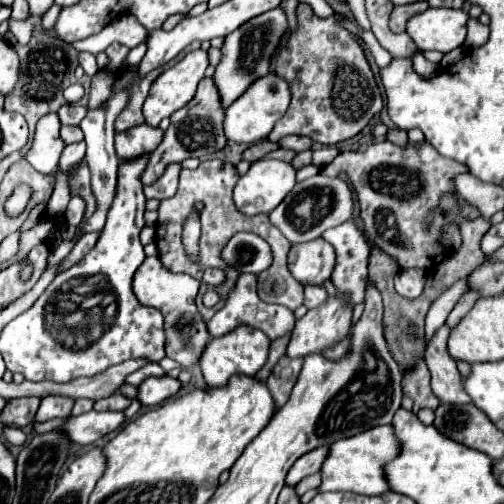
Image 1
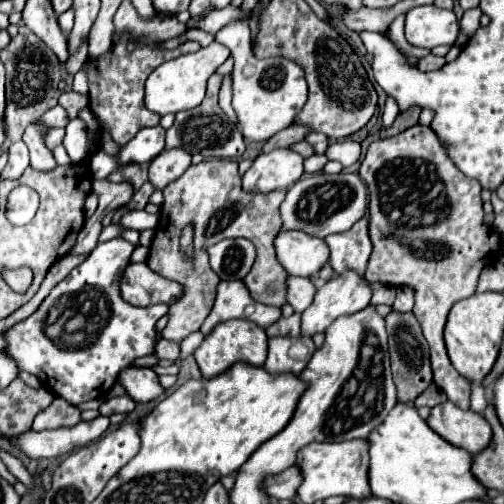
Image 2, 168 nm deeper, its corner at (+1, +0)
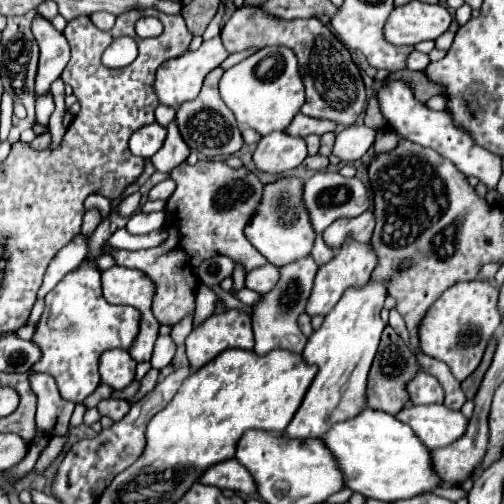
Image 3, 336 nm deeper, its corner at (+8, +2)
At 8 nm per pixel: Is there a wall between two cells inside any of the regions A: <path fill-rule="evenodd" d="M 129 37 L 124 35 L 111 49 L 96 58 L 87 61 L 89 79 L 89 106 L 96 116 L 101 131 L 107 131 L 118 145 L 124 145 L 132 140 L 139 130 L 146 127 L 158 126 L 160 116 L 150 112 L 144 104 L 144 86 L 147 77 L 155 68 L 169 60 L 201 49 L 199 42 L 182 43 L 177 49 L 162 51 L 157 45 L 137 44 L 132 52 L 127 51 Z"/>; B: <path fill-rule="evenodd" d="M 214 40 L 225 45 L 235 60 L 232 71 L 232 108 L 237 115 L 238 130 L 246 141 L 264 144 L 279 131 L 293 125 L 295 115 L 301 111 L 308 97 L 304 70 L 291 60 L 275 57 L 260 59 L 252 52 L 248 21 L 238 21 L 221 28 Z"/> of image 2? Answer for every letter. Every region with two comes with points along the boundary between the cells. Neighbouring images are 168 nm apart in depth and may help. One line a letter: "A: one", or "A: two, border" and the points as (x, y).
A: one
B: one

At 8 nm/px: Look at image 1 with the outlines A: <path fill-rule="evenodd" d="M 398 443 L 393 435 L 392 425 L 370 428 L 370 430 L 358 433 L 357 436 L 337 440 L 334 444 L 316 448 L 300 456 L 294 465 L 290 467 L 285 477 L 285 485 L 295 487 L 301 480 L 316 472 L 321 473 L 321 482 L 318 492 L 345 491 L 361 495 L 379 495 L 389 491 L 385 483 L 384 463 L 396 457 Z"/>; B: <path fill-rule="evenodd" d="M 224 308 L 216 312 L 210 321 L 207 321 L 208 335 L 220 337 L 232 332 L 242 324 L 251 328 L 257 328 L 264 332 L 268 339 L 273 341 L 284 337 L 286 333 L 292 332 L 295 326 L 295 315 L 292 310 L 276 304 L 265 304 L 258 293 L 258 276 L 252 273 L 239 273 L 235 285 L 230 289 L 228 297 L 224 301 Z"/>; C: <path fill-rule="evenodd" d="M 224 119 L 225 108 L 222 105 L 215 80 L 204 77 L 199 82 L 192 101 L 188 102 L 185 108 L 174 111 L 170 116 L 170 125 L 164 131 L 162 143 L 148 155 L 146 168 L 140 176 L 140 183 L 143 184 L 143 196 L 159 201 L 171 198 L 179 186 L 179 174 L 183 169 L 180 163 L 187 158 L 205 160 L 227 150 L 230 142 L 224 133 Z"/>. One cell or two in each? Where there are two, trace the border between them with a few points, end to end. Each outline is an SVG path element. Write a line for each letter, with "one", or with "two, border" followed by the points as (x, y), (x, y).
A: two, border (329, 446), (323, 459), (319, 471)
B: one
C: two, border (179, 163), (170, 163), (152, 183), (143, 185)

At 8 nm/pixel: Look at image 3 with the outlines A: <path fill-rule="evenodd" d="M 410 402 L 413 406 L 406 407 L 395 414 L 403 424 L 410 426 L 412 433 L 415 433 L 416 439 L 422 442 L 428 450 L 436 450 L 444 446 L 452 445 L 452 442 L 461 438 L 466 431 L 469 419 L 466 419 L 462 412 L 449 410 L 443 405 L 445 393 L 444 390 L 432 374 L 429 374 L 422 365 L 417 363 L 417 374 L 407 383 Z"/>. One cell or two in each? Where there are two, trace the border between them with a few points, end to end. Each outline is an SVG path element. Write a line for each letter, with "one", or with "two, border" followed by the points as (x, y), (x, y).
A: two, border (442, 404), (427, 404), (413, 405)

